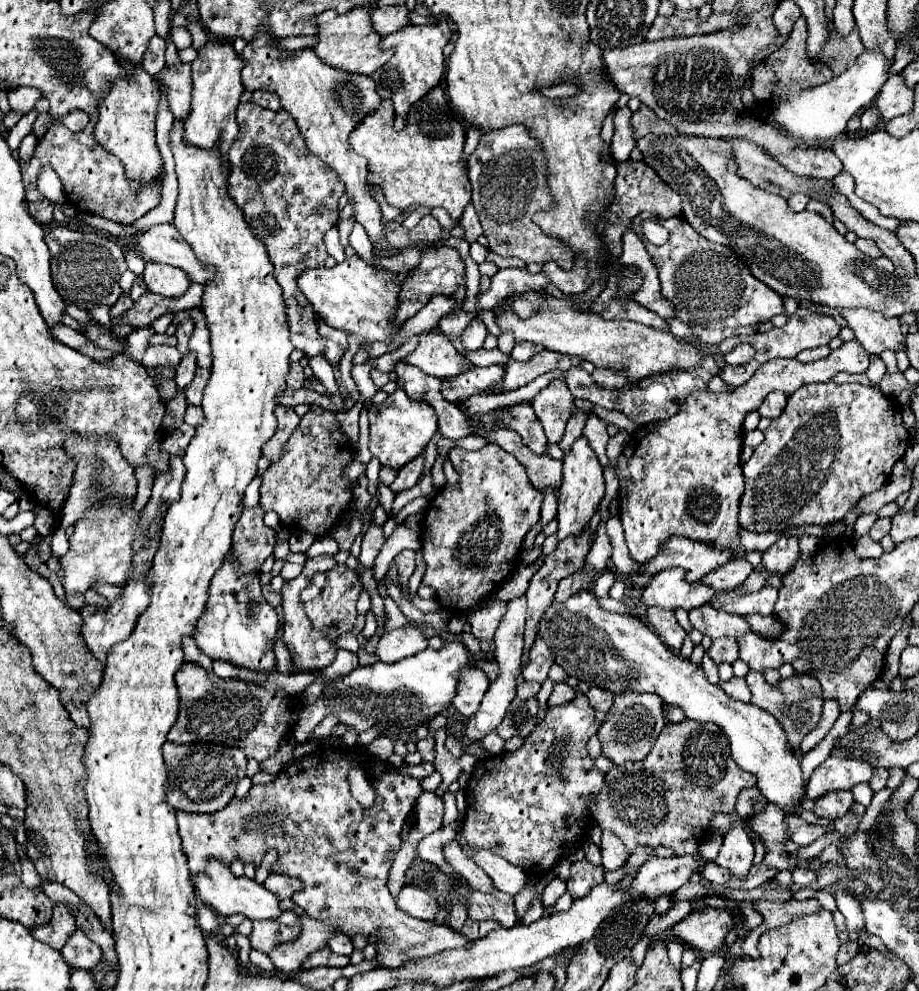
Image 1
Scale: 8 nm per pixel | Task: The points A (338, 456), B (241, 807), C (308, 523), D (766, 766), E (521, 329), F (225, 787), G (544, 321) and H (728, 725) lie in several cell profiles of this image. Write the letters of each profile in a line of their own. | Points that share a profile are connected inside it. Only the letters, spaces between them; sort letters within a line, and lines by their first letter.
A C
B
D H
E G
F

